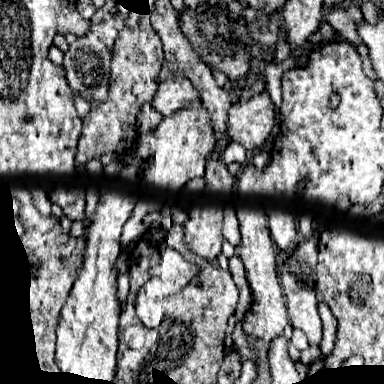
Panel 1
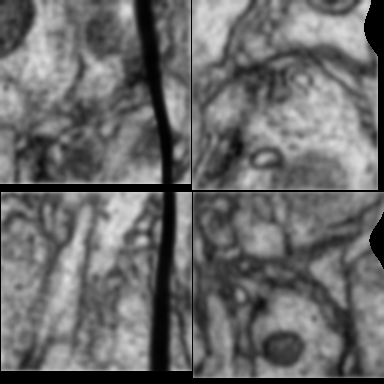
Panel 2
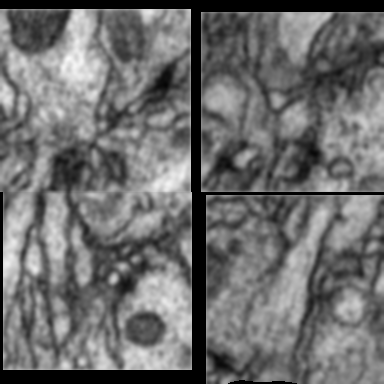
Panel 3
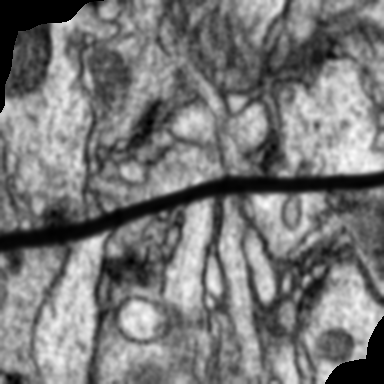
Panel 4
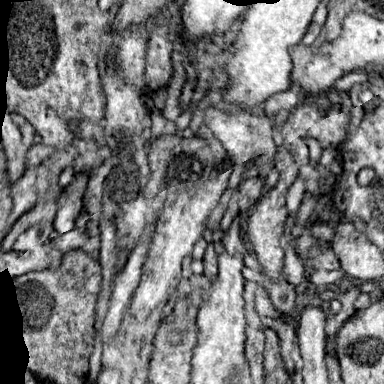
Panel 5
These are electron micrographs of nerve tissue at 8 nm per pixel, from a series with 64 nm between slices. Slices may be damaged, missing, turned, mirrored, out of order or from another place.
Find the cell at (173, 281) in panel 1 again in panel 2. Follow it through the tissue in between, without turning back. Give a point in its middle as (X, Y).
(135, 306)

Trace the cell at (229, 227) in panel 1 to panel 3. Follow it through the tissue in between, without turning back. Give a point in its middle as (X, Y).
(34, 265)

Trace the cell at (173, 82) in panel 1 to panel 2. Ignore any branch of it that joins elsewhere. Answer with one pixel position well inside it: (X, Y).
(172, 100)

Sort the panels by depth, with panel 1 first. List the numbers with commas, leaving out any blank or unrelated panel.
1, 4, 3, 2, 5

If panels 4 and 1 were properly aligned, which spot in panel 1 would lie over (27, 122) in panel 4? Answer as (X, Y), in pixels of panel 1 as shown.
(14, 138)

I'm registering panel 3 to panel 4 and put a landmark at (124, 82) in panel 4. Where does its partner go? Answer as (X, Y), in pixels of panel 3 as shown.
(140, 41)

